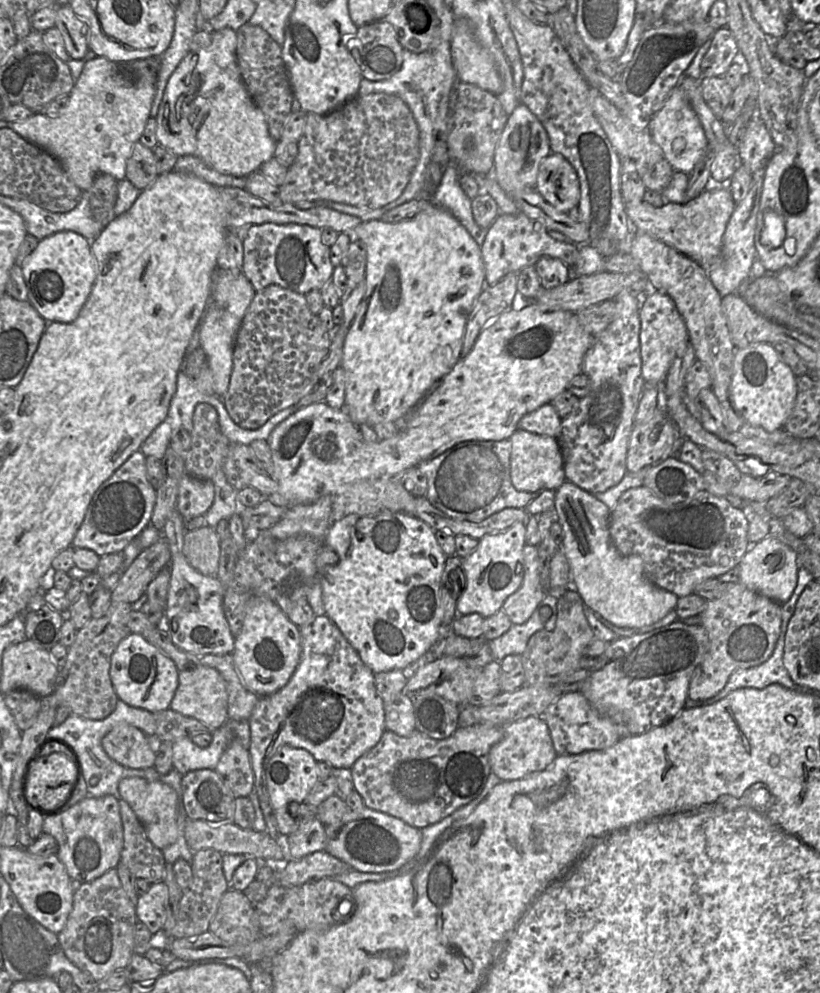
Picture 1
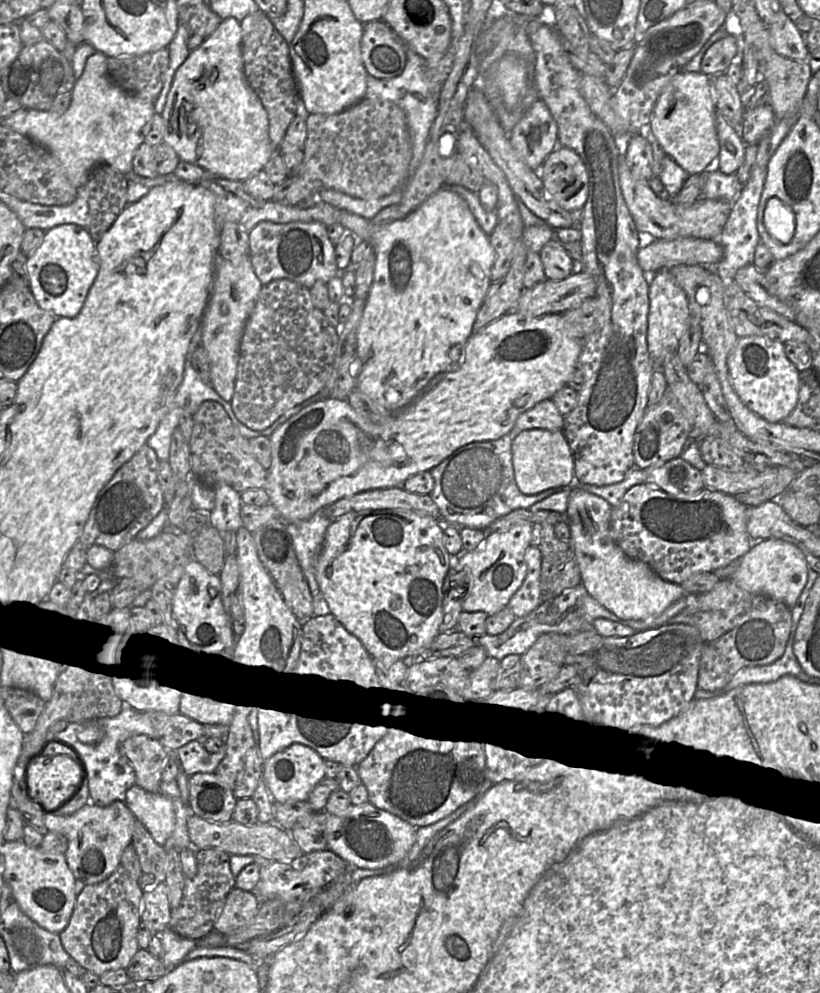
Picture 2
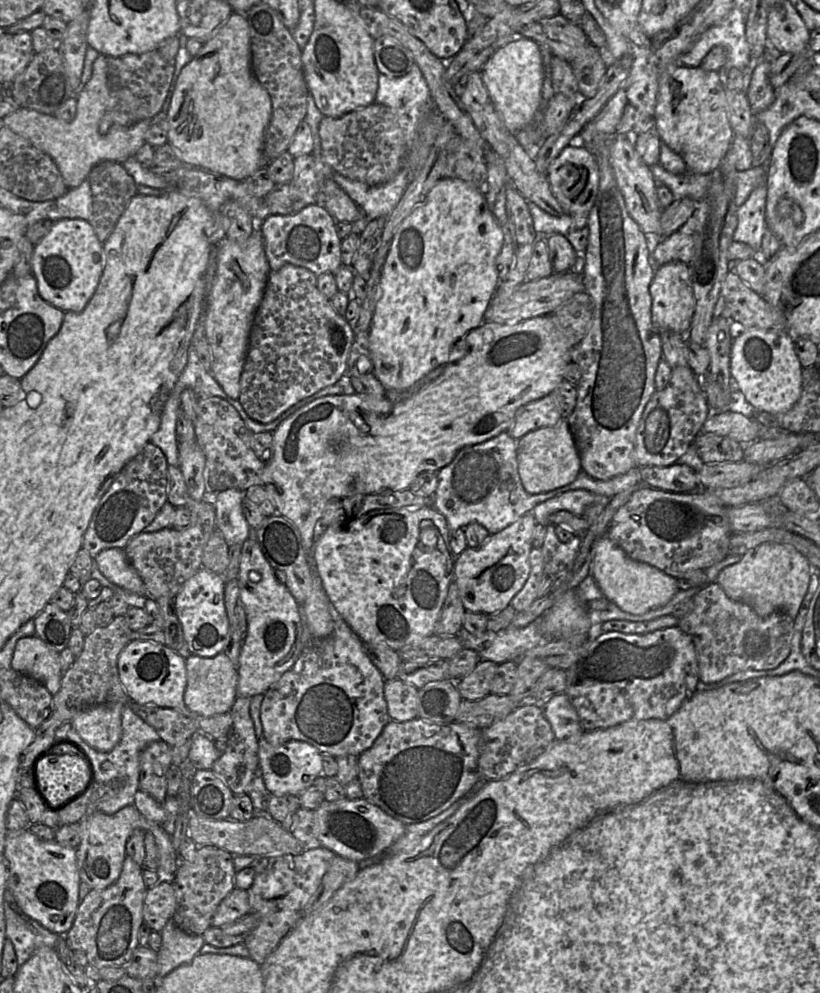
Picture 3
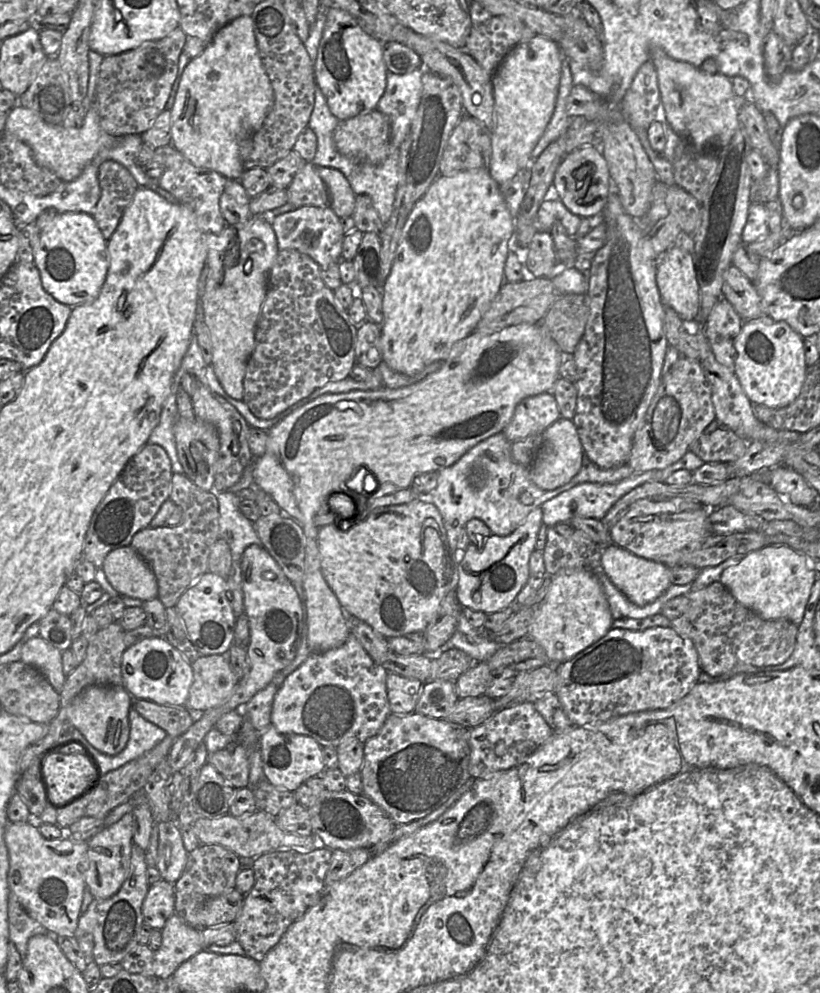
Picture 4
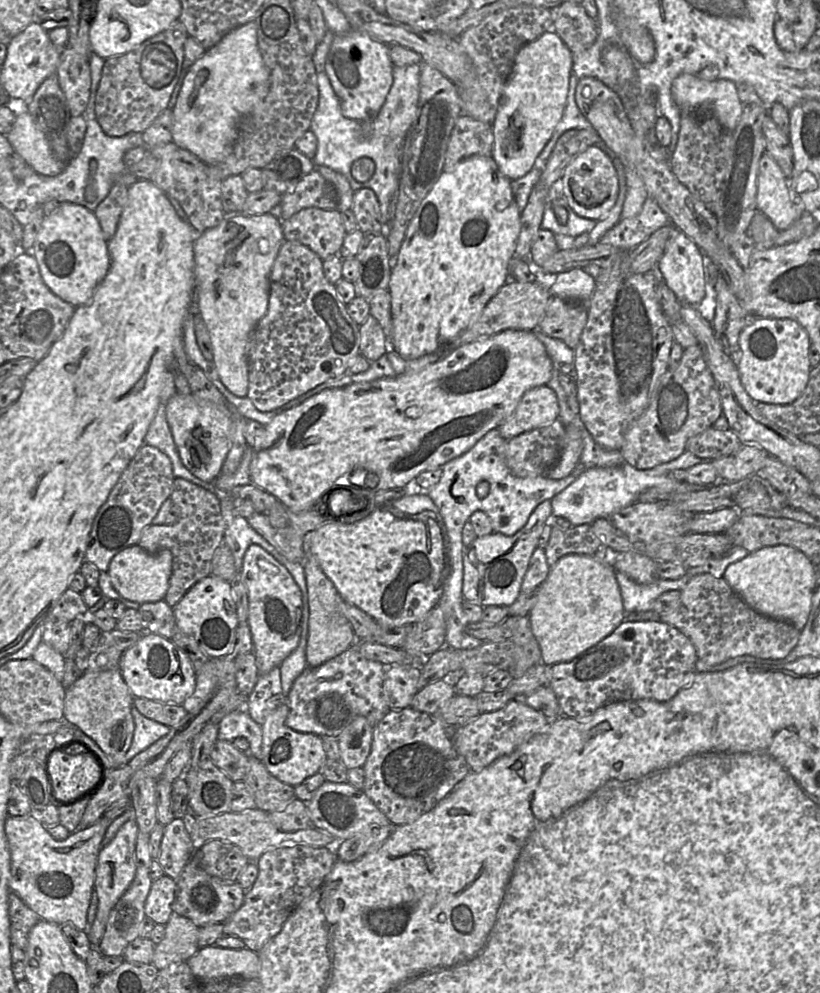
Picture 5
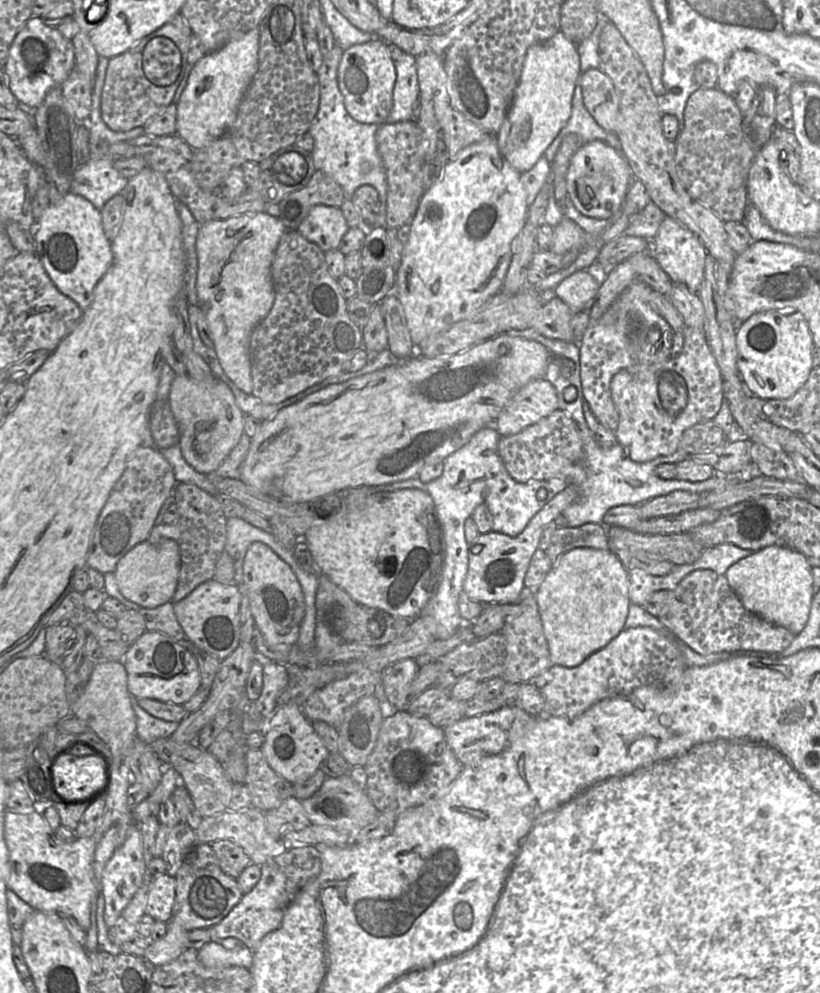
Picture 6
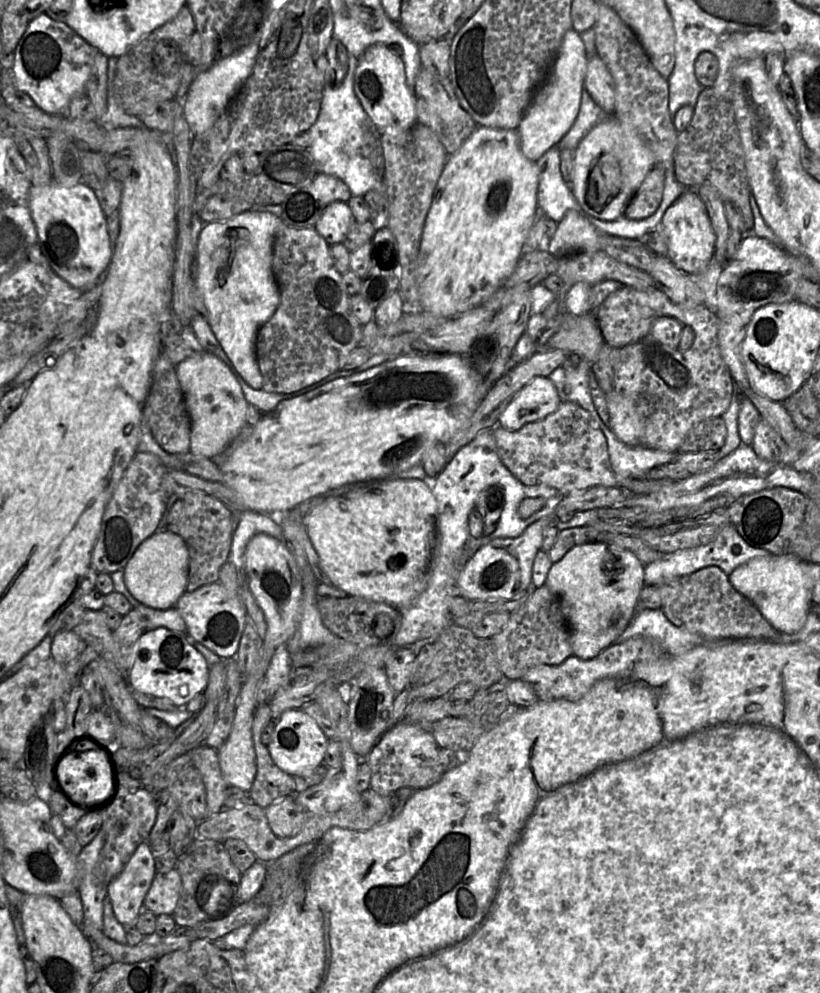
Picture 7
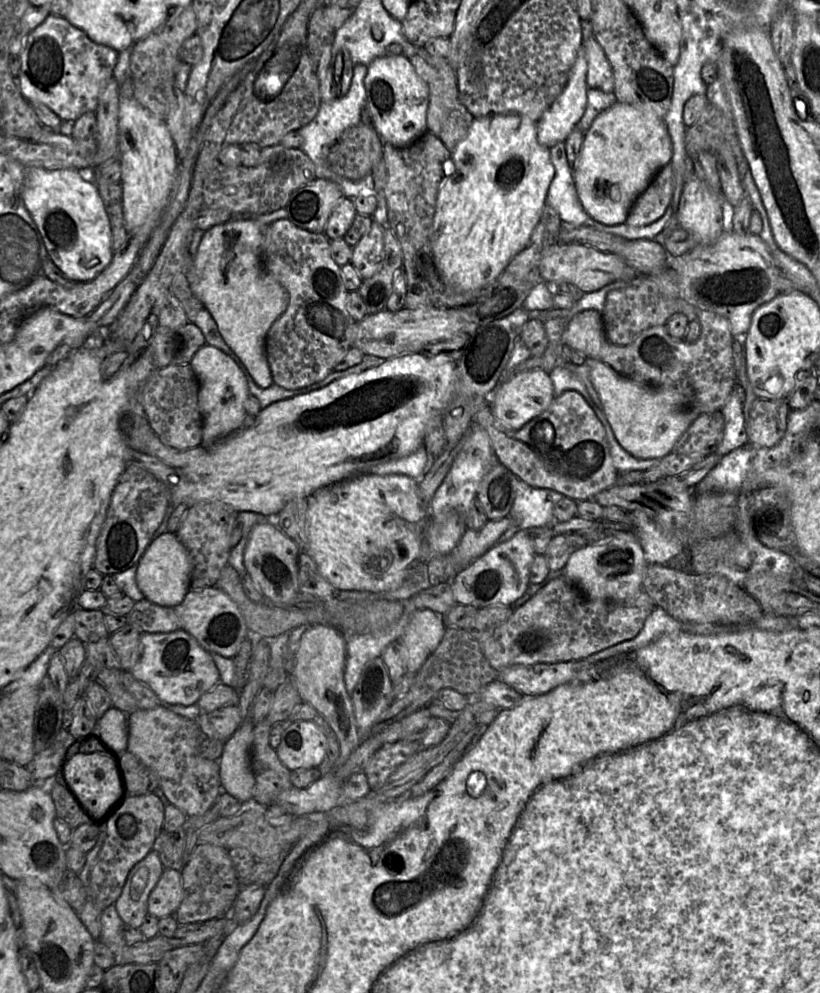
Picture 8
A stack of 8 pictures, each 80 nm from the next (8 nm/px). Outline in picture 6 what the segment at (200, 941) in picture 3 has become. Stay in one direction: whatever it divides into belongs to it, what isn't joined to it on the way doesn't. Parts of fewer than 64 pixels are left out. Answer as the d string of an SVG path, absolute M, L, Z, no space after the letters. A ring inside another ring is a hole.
M172 918L167 922L166 935L161 940L151 942L143 957L155 966L174 960L188 948L187 935L188 930Z

